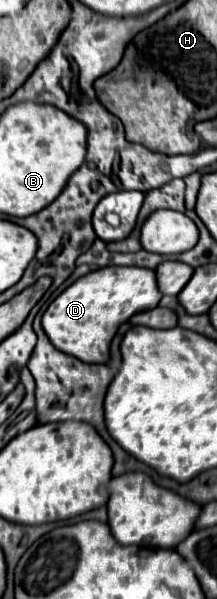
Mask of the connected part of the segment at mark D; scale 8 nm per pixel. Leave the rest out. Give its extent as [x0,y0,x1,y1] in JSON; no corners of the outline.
[43,266,161,364]

